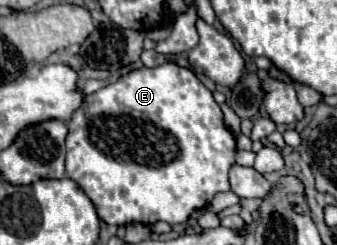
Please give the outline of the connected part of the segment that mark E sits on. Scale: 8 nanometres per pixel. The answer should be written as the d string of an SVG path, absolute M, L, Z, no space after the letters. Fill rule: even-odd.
M163 63L157 67L139 67L133 69L129 73L125 73L123 77L119 77L115 83L109 83L107 87L101 87L99 91L85 95L85 101L81 103L81 109L77 109L77 113L73 113L73 117L67 121L67 129L69 129L69 137L67 137L67 161L65 161L65 169L67 169L67 177L71 177L83 191L85 195L93 201L97 215L101 221L105 221L107 225L127 225L127 223L143 223L143 225L153 225L157 221L165 221L165 223L185 223L189 219L189 215L197 209L203 209L217 193L229 191L229 171L235 165L235 137L229 131L229 127L223 121L223 113L219 109L219 105L213 99L213 93L193 75L193 71L183 69L175 63Z

